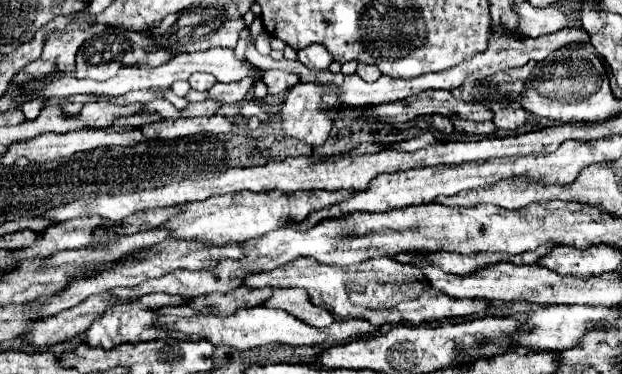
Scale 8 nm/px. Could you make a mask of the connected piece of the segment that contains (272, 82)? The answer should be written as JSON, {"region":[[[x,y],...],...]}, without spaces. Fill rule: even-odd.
{"region":[[[267,70],[267,72],[263,72],[261,80],[267,84],[269,94],[283,94],[299,82],[299,76],[281,72],[281,70]]]}

